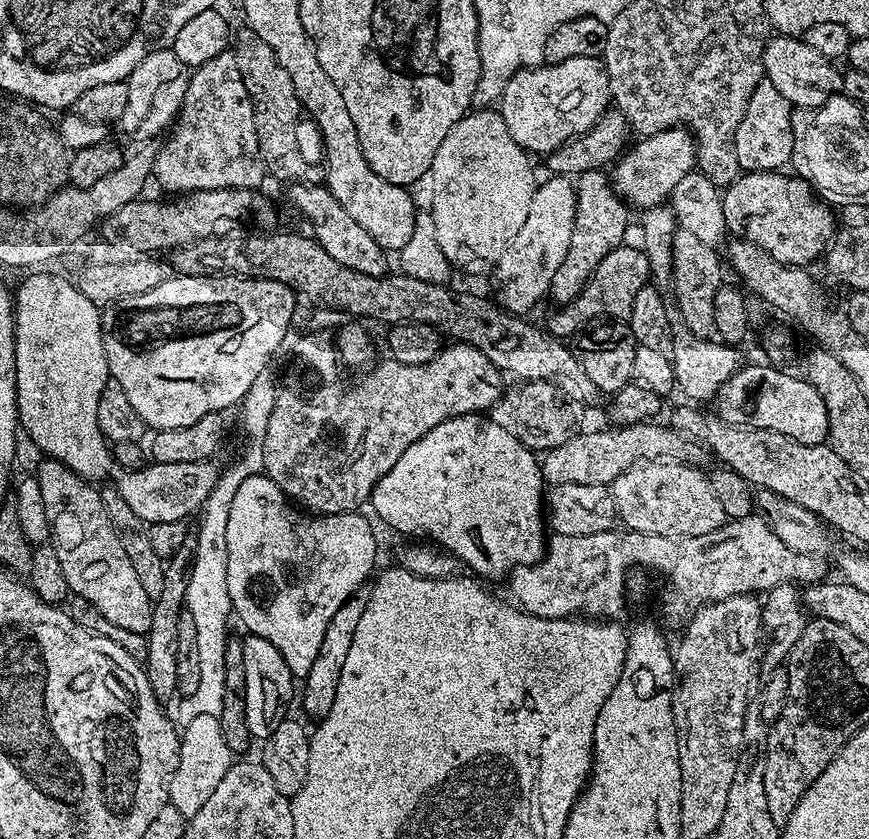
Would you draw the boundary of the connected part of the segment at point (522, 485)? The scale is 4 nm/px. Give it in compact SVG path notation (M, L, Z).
M473 414L470 416L454 416L452 419L442 422L434 430L430 430L394 466L388 473L376 483L372 488L370 505L376 511L376 516L384 524L389 524L396 532L408 536L404 538L427 538L431 543L441 547L445 552L456 557L461 565L469 564L474 571L482 576L492 576L499 568L507 565L513 565L515 561L537 554L542 544L540 538L540 526L538 524L538 514L540 518L540 505L542 502L542 490L540 494L540 484L542 485L542 473L537 460L531 448L525 448L520 439L513 434L507 427L503 428L496 420L491 420L488 414Z

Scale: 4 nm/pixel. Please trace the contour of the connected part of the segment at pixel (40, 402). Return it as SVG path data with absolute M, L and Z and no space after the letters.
M36 276L33 280L28 280L24 284L24 292L20 292L20 302L14 306L14 335L16 338L16 414L19 427L44 451L45 457L62 462L70 466L85 480L92 482L97 478L95 476L104 476L108 472L108 467L113 467L113 453L106 443L104 436L100 433L100 428L96 424L96 415L98 414L98 398L100 392L110 383L108 374L108 363L106 362L106 350L104 349L104 332L102 331L102 322L96 317L96 312L92 312L92 304L84 300L85 296L79 296L68 288L68 284L56 284L56 280L47 280L45 276Z

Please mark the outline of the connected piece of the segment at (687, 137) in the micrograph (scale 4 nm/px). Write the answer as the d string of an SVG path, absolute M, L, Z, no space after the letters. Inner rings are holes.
M677 126L667 128L653 136L643 137L630 152L625 151L624 160L624 188L623 191L632 195L631 203L637 204L640 210L647 210L663 204L671 197L675 187L682 182L697 167L696 142L687 127Z

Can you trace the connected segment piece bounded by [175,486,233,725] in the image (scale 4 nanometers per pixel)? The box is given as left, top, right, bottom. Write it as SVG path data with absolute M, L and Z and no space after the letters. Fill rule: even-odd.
M218 486L210 494L199 513L200 529L194 532L194 555L187 573L185 590L186 610L194 614L194 627L198 630L198 686L183 697L176 708L175 719L181 725L190 723L202 714L219 716L224 693L224 647L229 642L226 628L228 616L233 615L232 599L226 582L226 521L230 519L232 492Z

